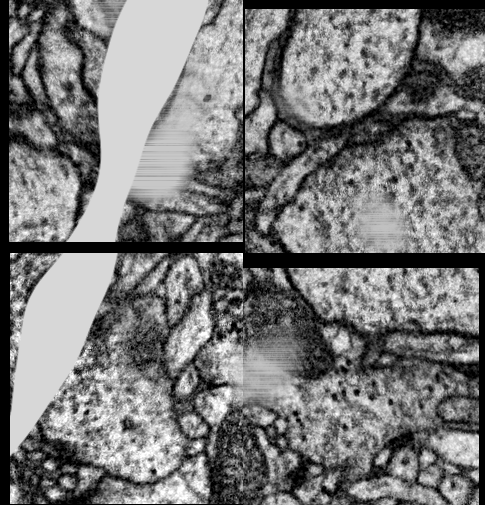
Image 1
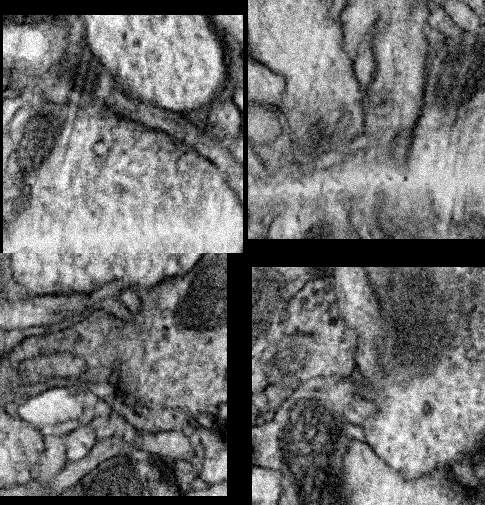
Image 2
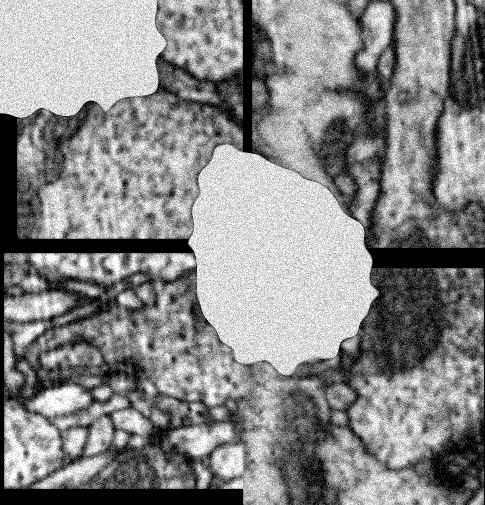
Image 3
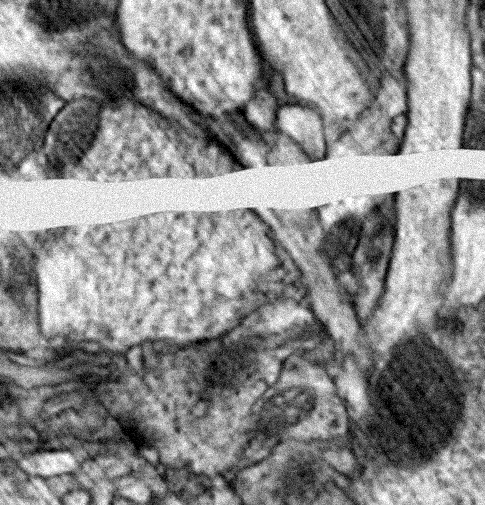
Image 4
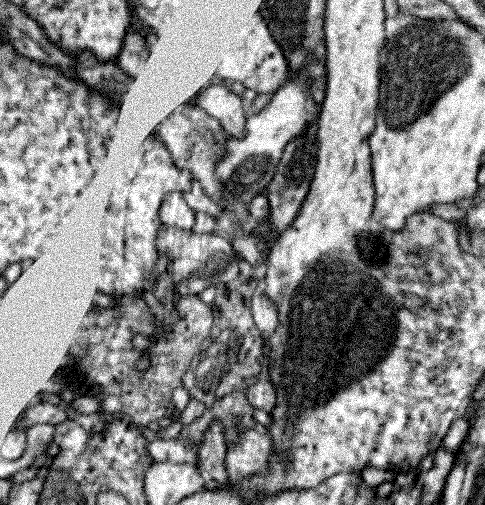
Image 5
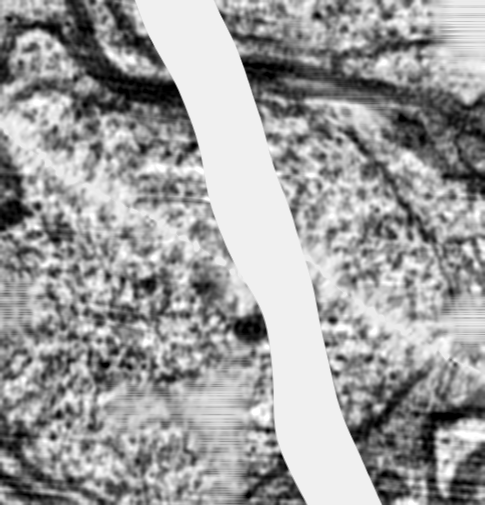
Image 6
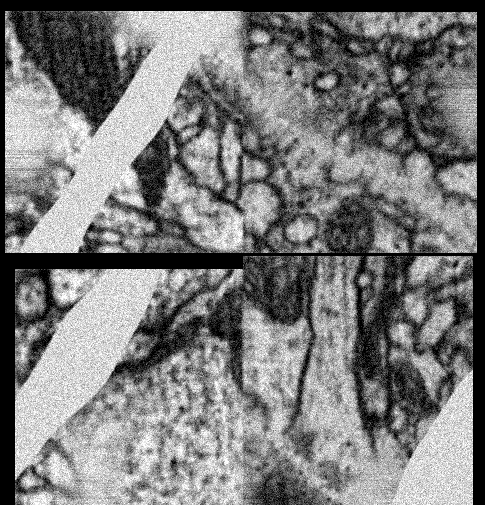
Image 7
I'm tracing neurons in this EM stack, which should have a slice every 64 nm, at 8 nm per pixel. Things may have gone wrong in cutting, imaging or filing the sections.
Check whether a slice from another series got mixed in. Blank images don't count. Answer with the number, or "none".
6

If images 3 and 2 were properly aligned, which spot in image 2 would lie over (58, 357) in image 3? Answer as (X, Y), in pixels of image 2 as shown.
(41, 362)

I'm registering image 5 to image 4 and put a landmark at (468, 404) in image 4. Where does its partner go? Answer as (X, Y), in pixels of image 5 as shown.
(404, 328)

